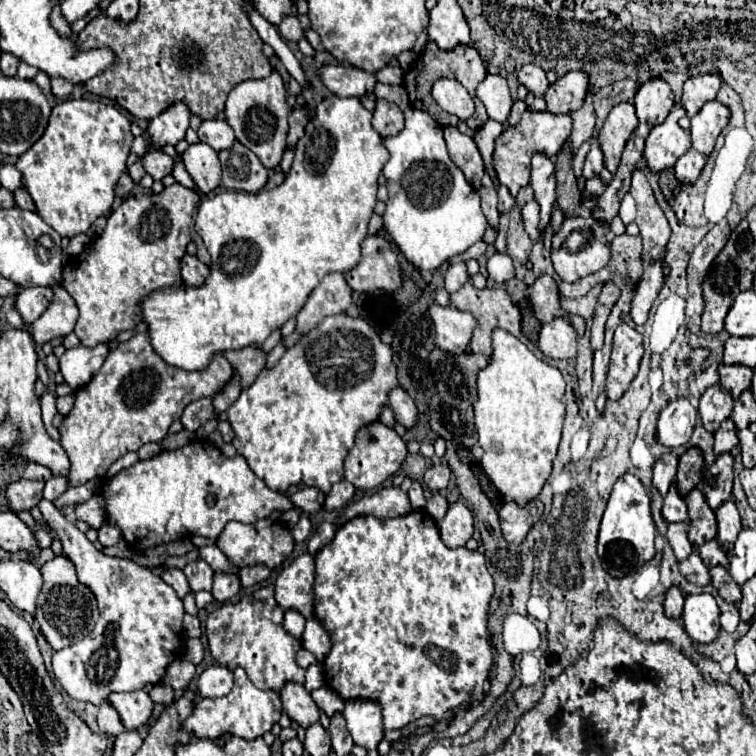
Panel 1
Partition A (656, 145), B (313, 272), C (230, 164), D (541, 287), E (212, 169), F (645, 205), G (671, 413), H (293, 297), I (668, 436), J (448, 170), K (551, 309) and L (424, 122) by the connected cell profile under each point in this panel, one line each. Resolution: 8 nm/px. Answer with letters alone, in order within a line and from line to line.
A
B H
C
D K
E
F
G I
J L

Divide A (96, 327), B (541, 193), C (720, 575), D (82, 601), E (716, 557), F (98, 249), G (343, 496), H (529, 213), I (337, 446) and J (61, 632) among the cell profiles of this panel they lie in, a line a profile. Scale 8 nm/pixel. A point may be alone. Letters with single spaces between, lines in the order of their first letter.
A F
B
C
D J
E
G
H
I

